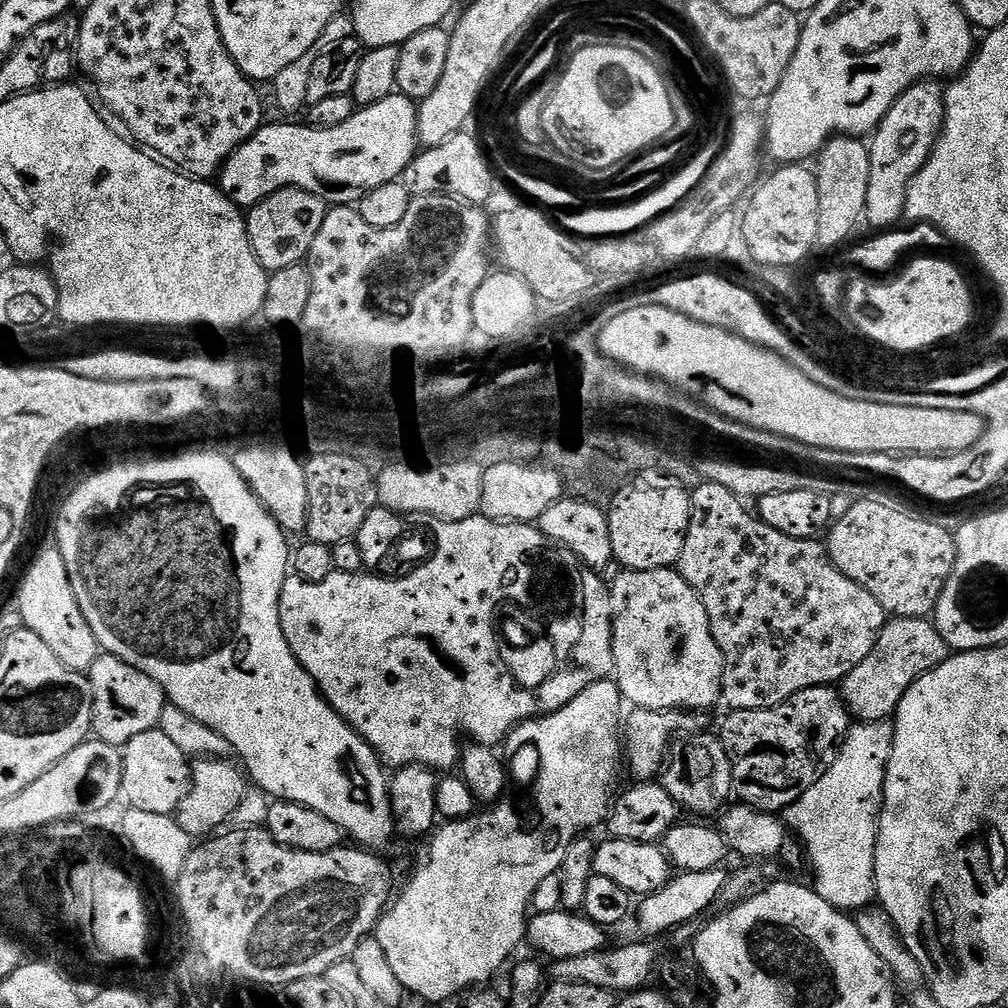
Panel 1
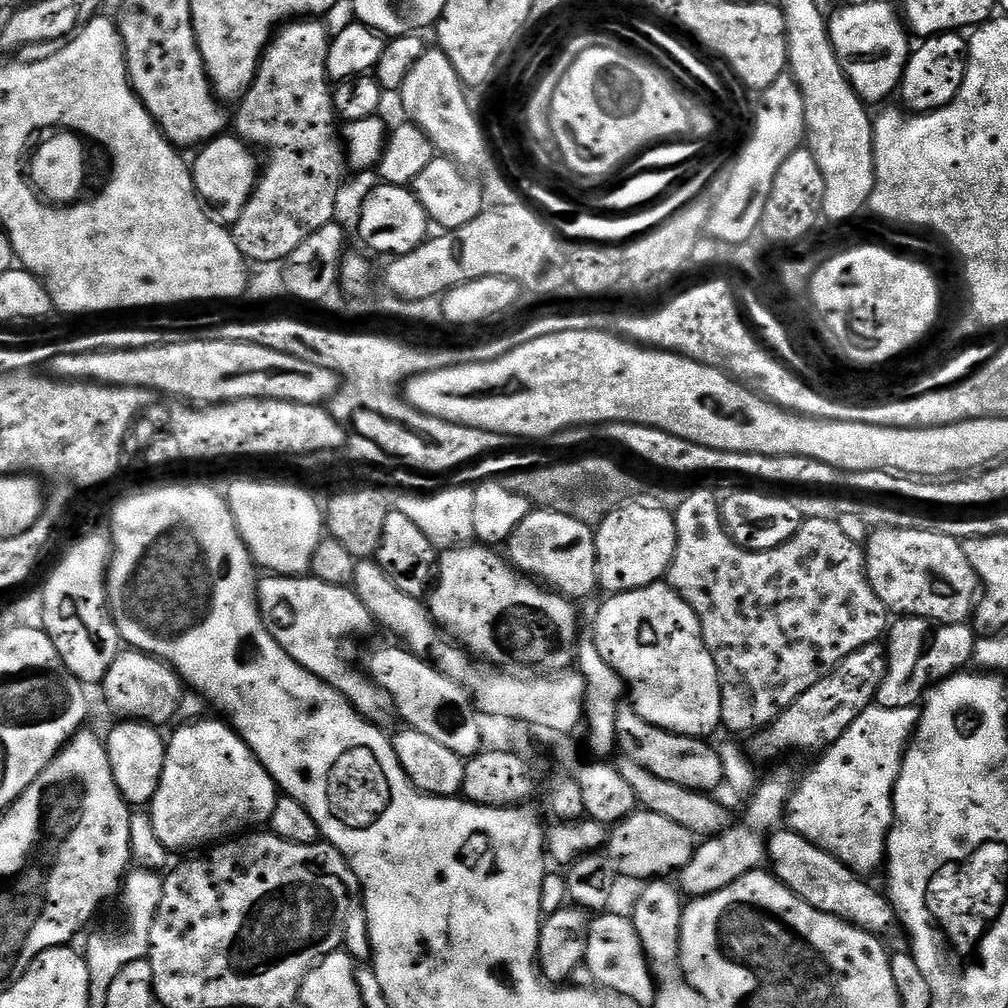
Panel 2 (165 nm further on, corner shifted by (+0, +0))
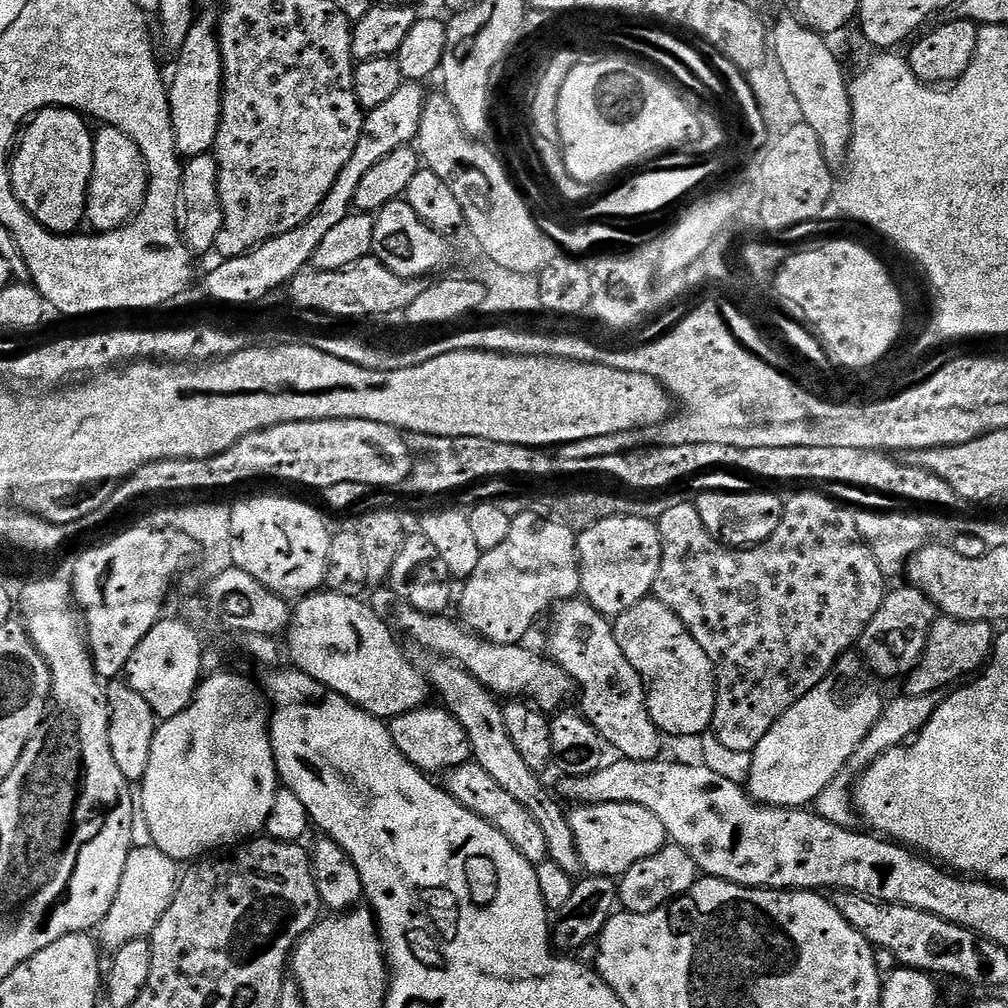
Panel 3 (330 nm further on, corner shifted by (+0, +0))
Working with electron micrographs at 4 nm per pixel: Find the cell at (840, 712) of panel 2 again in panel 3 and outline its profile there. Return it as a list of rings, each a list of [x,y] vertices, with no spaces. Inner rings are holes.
[[[911,586],[903,587],[896,588],[893,592],[892,589],[885,591],[882,606],[878,606],[878,614],[874,614],[870,626],[866,626],[866,630],[860,635],[858,652],[861,652],[872,663],[873,670],[880,676],[896,676],[899,672],[909,674],[919,666],[920,660],[928,648],[928,636],[931,634],[931,628],[938,617],[938,609],[926,593]]]

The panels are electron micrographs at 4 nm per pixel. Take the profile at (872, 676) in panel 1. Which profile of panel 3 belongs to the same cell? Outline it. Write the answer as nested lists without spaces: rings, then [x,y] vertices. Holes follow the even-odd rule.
[[[944,616],[937,617],[928,636],[928,648],[919,666],[905,677],[903,693],[910,697],[918,697],[943,689],[948,682],[948,648],[952,651],[950,660],[954,669],[964,674],[983,669],[994,644],[992,628],[993,625],[987,620],[961,622]]]

